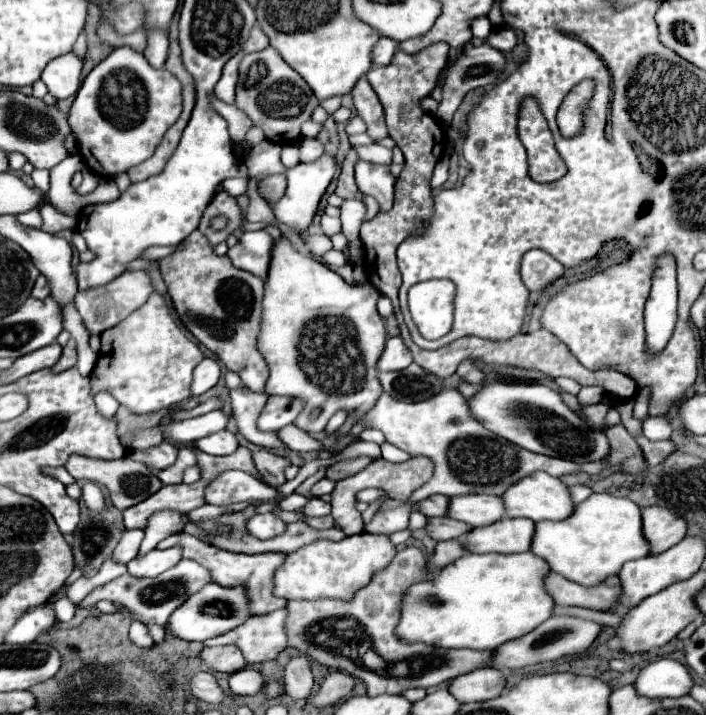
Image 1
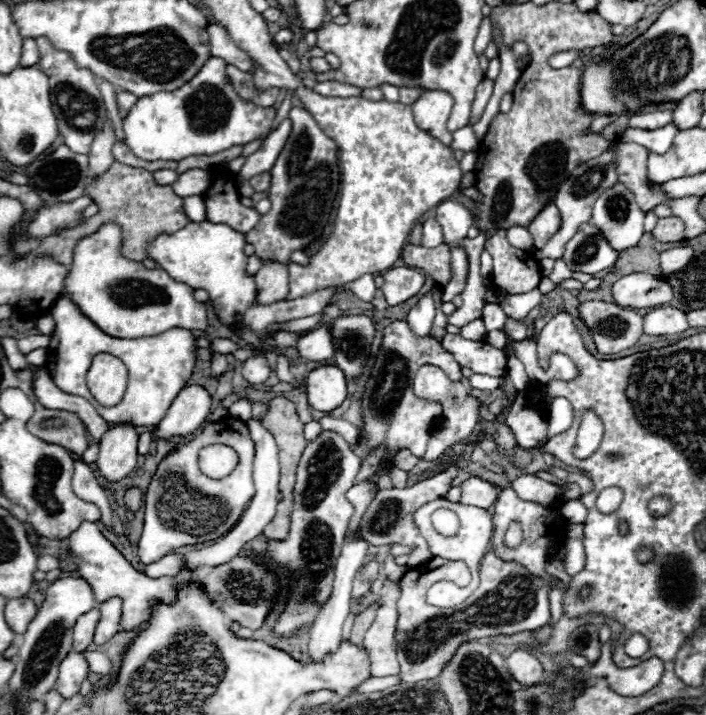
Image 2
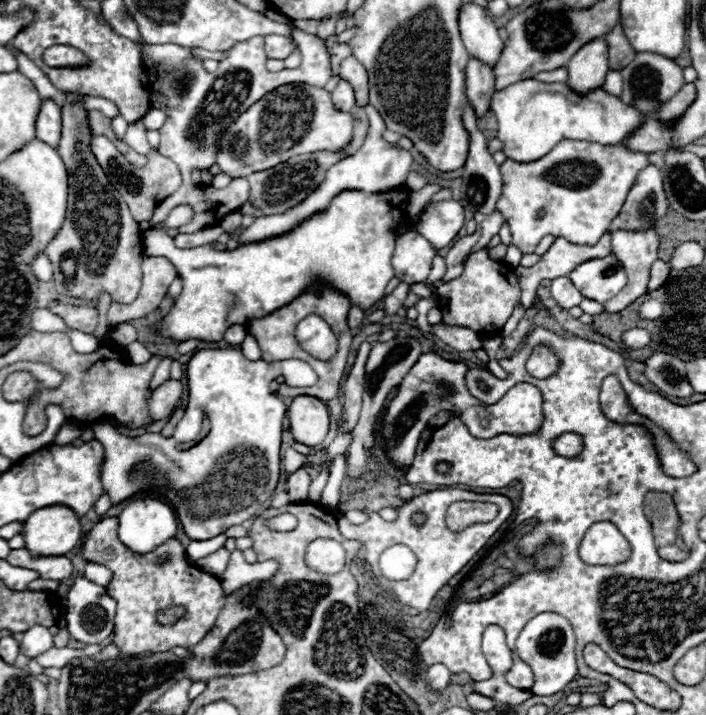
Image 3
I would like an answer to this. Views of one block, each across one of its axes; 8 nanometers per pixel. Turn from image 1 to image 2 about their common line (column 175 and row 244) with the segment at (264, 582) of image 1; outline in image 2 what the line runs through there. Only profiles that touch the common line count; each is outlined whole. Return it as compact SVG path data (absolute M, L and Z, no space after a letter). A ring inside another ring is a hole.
M552 200L544 206L544 210L538 212L538 216L528 226L537 249L546 246L546 242L558 232L558 228L560 228L560 212Z

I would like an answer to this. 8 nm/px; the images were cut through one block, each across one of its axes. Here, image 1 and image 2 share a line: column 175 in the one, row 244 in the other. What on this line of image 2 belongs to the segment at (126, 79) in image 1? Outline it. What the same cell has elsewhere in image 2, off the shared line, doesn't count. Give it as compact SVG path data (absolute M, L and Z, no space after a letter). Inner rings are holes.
M104 224L94 234L82 238L74 250L74 264L64 278L64 294L78 306L78 310L90 318L100 330L114 338L140 338L156 336L170 328L188 328L188 330L206 330L208 328L208 306L194 300L194 288L184 282L176 282L168 276L166 270L148 270L142 262L128 260L122 256L122 230L118 224Z

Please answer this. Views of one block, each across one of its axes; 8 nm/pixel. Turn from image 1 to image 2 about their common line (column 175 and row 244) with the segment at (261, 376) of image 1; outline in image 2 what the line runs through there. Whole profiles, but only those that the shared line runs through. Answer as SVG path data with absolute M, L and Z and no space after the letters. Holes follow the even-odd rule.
M292 108L288 118L292 120L292 132L272 168L272 186L268 190L272 208L262 214L258 226L246 234L246 242L256 248L256 256L264 262L278 260L284 264L290 264L290 254L294 250L306 248L320 236L322 228L330 220L340 188L336 142L324 134L308 110Z

